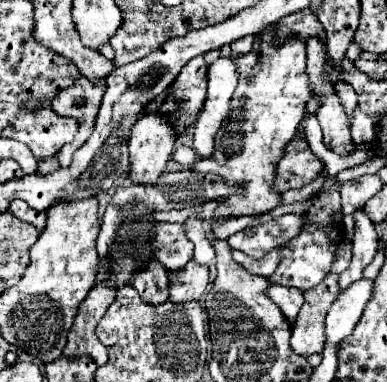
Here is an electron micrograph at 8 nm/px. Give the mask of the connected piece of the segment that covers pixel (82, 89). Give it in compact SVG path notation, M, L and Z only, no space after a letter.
M80 75L72 87L60 91L54 97L52 109L60 115L70 115L78 121L78 133L74 141L70 145L64 145L64 149L60 149L58 153L62 167L70 165L74 151L92 135L104 89L106 81L90 81L84 75Z

